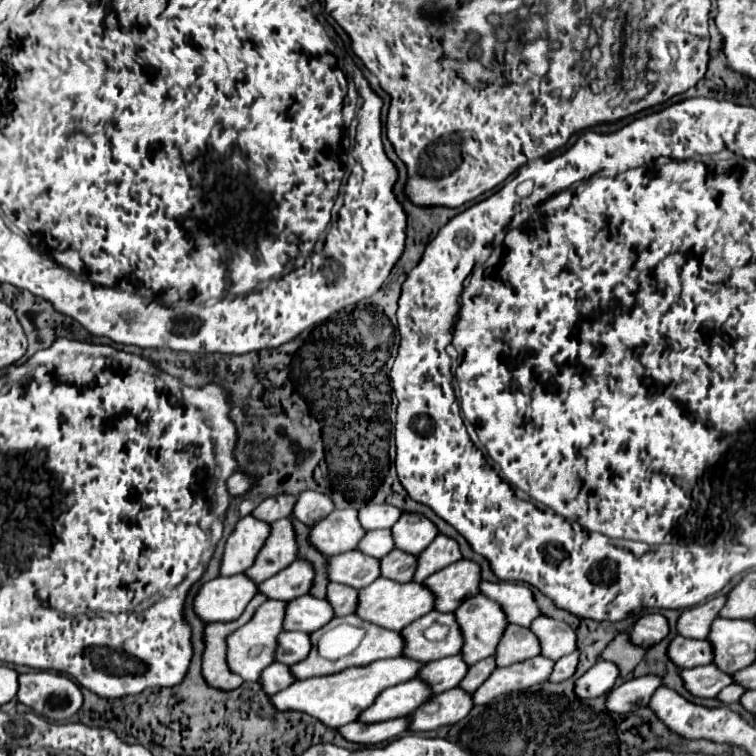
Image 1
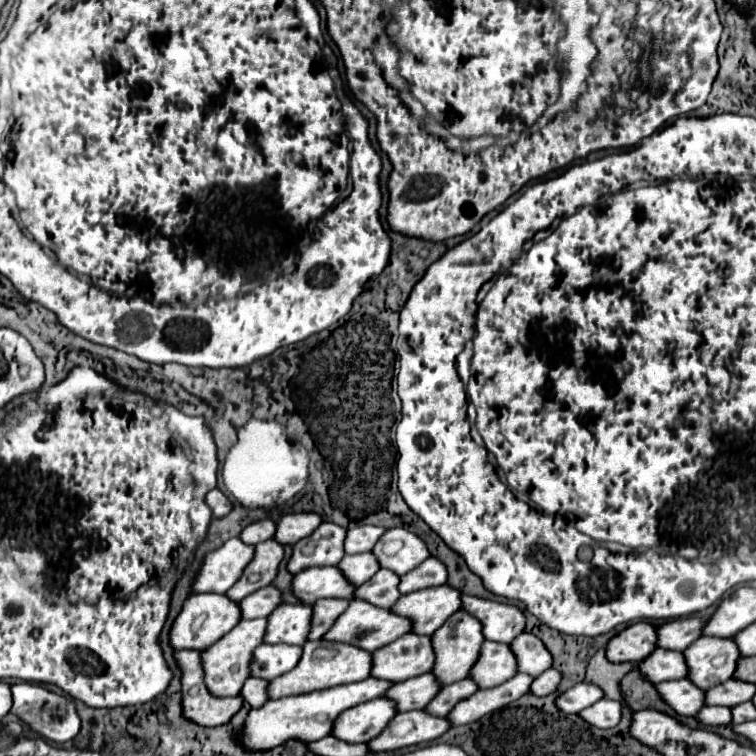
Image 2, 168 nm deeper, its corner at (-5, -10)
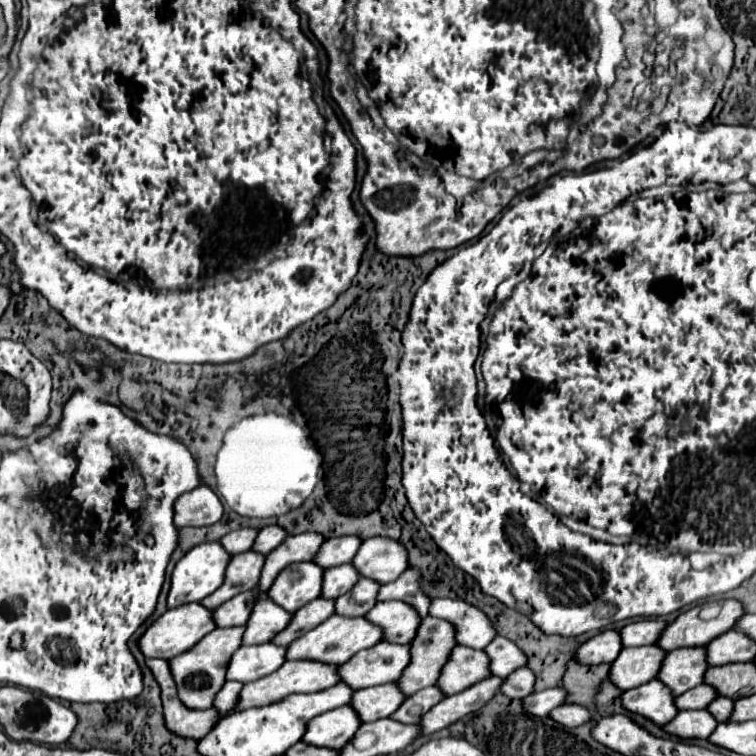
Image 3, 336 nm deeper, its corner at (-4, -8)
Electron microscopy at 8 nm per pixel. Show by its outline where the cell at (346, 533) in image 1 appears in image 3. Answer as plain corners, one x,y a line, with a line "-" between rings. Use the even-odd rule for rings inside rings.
304,532
298,536
288,536
278,548
274,548
274,552
270,552
266,556
262,576
260,576
260,582
256,588
256,596
266,592
272,586
272,580
280,574
282,568
286,568
294,562
312,560
322,542
324,542
324,538
316,532

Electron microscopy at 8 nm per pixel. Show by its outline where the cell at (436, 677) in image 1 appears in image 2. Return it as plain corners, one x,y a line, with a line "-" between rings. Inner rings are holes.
427,672
417,678
409,678
405,682
395,684
393,688
387,690
385,696
397,702
399,712
423,710
431,702
431,698
435,698
435,694
439,694
441,688
443,688
443,684
439,684
439,678
435,678
435,674
431,674
431,672

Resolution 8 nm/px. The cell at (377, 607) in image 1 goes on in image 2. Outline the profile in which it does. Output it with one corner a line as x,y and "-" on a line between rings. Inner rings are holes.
353,598
349,602
349,608
337,618
337,622
331,626
331,630
325,634
327,640
335,642
349,642
353,646
359,646
363,650
379,650
387,644
391,644
395,638
411,632
411,620
403,618
401,614
395,614
393,610
383,610
379,606
371,606
371,602
363,602
359,598

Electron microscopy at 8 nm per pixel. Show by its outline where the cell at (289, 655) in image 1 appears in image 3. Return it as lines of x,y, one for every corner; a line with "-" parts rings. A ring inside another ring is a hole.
258,644
258,646
240,646
230,658
226,680
236,682
254,682
278,670
284,664
286,648
276,644

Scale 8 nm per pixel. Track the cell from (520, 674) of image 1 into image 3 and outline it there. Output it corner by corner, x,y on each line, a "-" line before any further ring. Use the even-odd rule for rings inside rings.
490,676
486,680
480,680
474,686
466,688
464,692
458,692
454,696
446,696
444,700
440,700
438,706
430,708
430,712
426,712
426,716
422,716
422,720
420,720
422,736
448,728
456,720
468,716
470,712
476,712
478,708
482,708
482,704
486,704
486,700
490,700
498,692
500,684
502,684
502,678

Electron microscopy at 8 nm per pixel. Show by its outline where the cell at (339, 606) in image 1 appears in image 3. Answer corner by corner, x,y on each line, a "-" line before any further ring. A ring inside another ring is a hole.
322,598
312,600
294,612
294,620
290,620
290,626
278,632
272,644
288,646
290,640
306,634
310,628
316,628
318,624
322,624
322,620
326,620
326,616
332,616
332,614
334,614
334,600
322,600

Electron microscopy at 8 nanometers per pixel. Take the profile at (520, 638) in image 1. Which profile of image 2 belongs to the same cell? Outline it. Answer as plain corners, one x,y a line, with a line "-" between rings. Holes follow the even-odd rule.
485,642
481,656
471,670
471,678
479,688
493,688
517,674
517,656
509,644

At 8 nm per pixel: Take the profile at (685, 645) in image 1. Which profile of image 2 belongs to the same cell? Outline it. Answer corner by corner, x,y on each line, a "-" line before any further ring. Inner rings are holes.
657,648
649,658
645,658
639,664
643,676
651,680
653,684
665,682
665,680
679,680
687,678
687,664
683,658
683,652

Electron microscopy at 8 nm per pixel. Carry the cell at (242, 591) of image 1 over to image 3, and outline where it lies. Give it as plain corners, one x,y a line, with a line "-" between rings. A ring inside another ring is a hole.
184,604
174,610
166,610
160,618
156,618
148,630
138,638
138,648
144,654
144,658
162,658
170,660
186,650
190,650
194,644
198,644
208,632
212,632
214,620
212,612
206,610
202,604

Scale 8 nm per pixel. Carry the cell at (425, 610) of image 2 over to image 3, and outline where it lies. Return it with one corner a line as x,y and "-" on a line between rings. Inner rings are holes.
398,600
378,602
366,618
378,624
378,628
382,628
382,640
392,644
410,644
420,626
416,610

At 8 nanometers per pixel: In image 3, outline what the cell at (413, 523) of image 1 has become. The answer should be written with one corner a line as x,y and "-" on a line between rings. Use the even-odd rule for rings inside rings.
370,538
362,542
354,560
350,562
358,568
362,578
376,580
378,584
386,584
396,580
408,566
408,554
400,542
388,538

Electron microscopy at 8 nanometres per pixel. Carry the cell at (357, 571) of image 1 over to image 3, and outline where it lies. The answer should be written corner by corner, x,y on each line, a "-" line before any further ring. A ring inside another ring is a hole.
296,562
286,566
268,590
268,598
286,612
296,612
310,600
320,596
324,570
314,562

